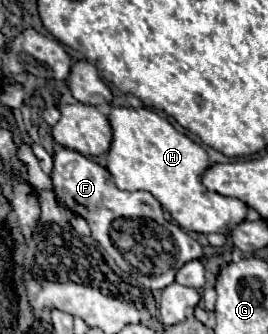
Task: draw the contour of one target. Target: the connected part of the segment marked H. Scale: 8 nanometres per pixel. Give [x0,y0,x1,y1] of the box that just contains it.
[106,107,248,235]

